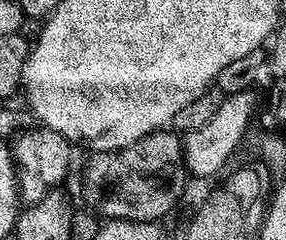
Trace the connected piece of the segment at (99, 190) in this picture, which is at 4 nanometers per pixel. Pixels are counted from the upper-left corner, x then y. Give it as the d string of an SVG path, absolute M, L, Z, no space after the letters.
M175 131L151 132L136 144L113 152L92 152L84 168L84 200L91 211L108 220L163 221L163 216L175 206L184 192L184 166L182 140Z

